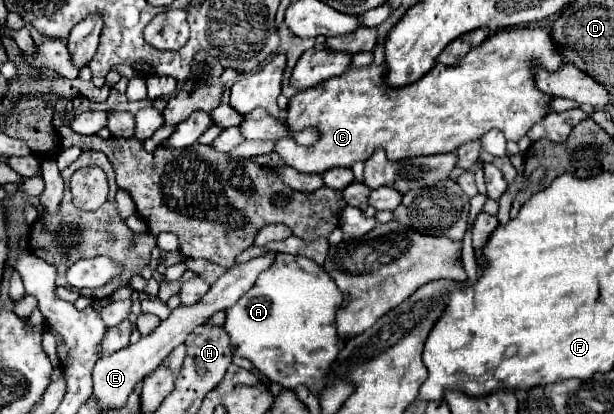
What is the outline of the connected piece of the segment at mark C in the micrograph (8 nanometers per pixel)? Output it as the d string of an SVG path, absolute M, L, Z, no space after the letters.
M542 28L500 30L492 34L488 40L484 40L480 46L472 48L458 64L444 66L436 62L424 78L404 88L384 86L384 66L348 70L342 76L324 82L322 86L298 92L288 102L284 124L294 132L316 128L320 132L318 142L312 146L300 146L294 138L280 138L274 144L274 150L290 168L298 172L324 174L332 168L350 168L354 162L370 158L376 148L382 148L388 160L406 160L416 156L456 152L462 144L482 138L492 128L502 130L506 140L518 142L536 122L540 122L546 116L546 104L550 100L548 94L542 94L534 86L534 64L542 64L546 70L556 70L564 64L548 32Z

